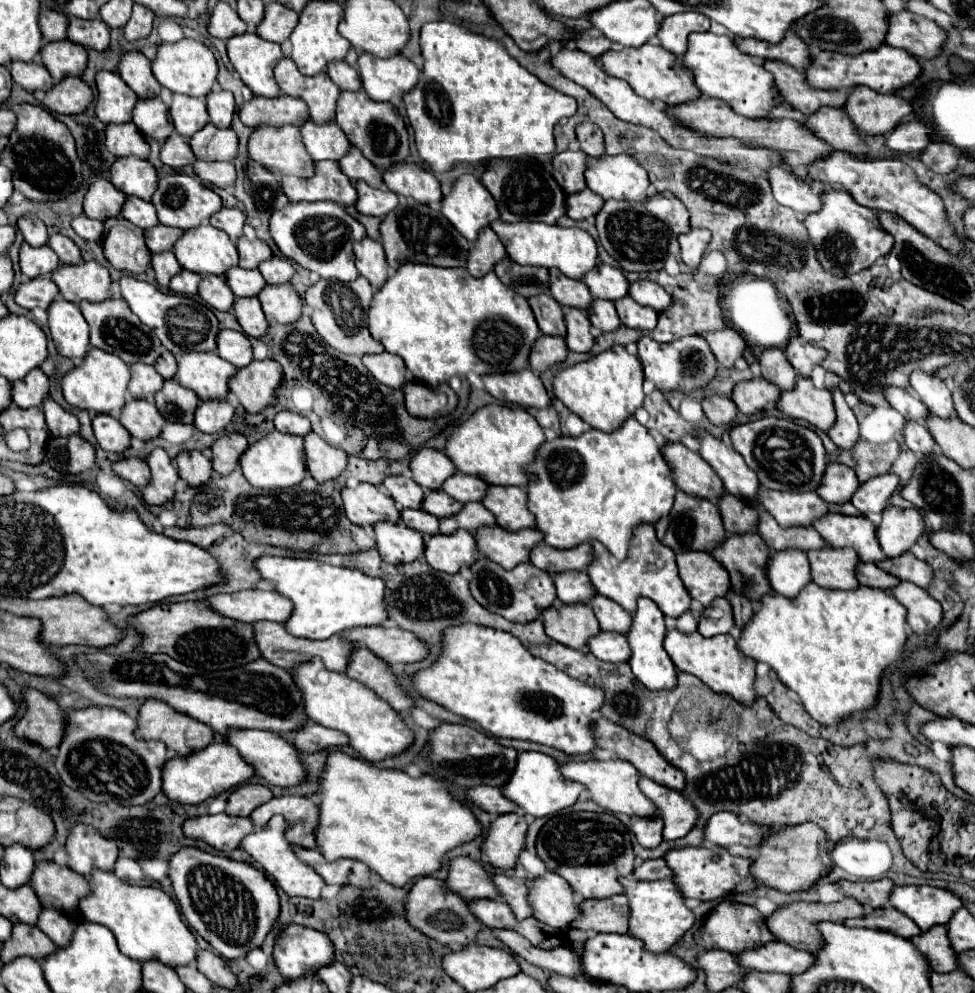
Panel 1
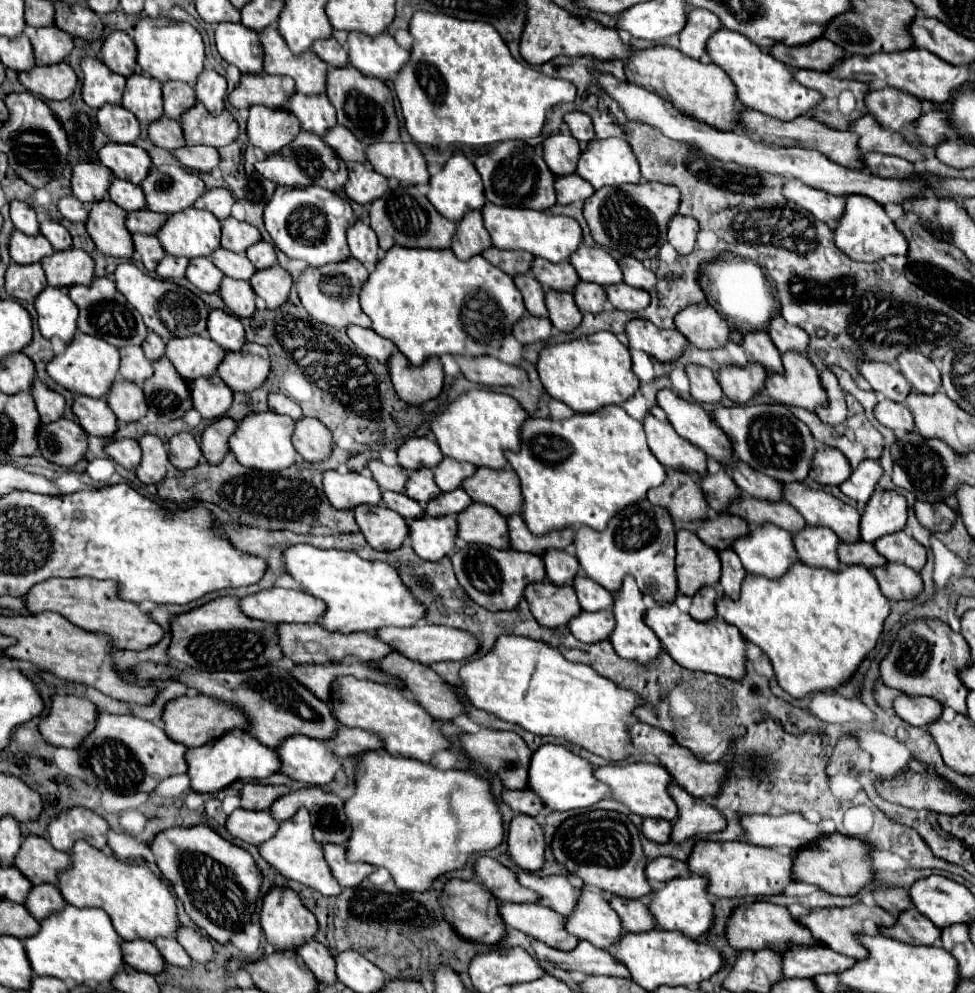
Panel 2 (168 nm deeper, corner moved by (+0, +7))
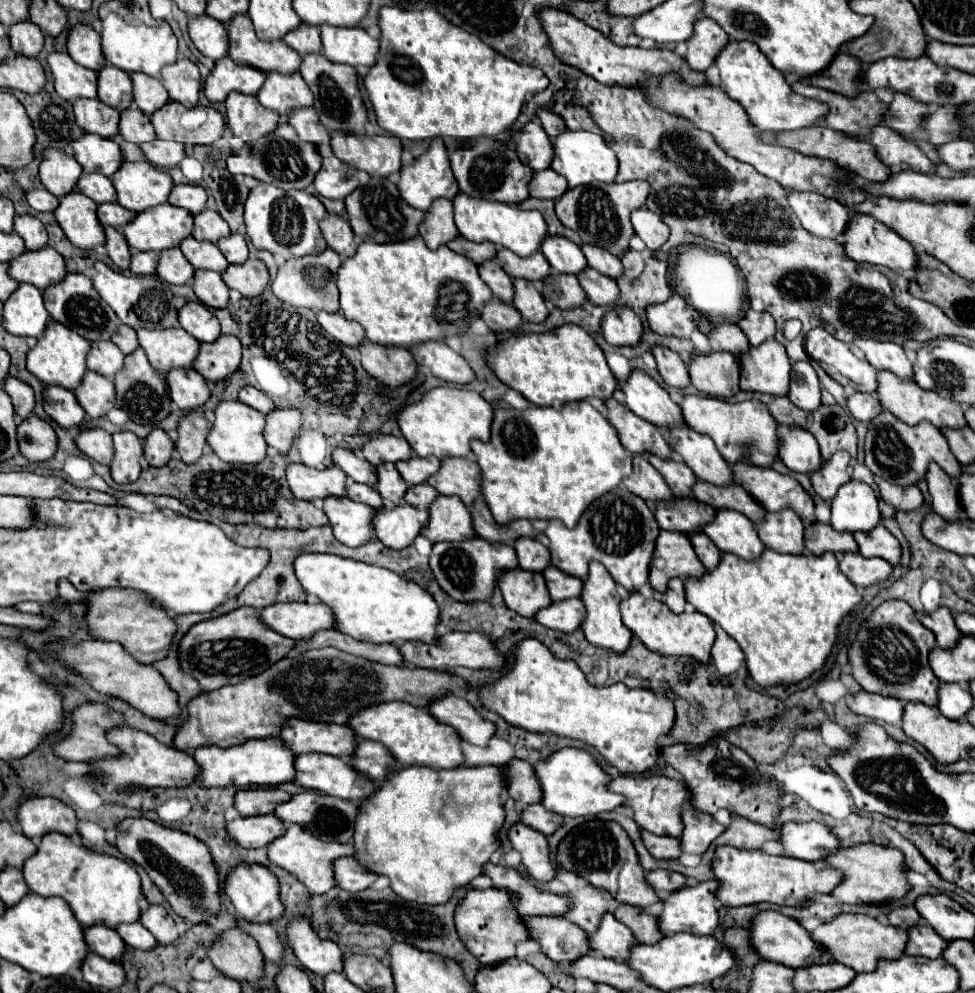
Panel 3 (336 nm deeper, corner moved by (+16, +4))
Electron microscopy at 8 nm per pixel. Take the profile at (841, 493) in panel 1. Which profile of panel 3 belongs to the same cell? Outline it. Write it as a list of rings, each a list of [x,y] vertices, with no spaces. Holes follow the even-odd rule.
[[[780,424],[780,458],[782,462],[798,474],[810,476],[820,464],[824,464],[820,450],[816,448],[816,440],[812,434],[800,428],[784,428]]]

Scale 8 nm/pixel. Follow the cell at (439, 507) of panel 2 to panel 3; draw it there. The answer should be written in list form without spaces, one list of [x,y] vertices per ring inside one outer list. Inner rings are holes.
[[[418,484],[418,486],[410,486],[404,500],[410,504],[410,506],[416,506],[416,508],[430,508],[432,500],[436,500],[440,494],[436,492],[436,488],[432,488],[430,484]]]

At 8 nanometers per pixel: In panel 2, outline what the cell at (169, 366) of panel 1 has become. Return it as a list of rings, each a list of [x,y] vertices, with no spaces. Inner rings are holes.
[[[148,331],[148,337],[146,337],[146,341],[142,343],[142,349],[144,349],[144,355],[146,355],[150,361],[156,361],[156,357],[164,355],[166,345],[164,345],[164,341],[162,341],[154,331]]]

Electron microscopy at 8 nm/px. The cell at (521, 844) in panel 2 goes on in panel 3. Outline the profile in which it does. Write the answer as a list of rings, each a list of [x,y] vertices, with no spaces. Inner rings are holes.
[[[518,822],[508,830],[508,840],[514,850],[522,856],[522,866],[530,874],[530,878],[538,882],[548,882],[556,874],[556,864],[550,860],[546,836],[530,826]]]

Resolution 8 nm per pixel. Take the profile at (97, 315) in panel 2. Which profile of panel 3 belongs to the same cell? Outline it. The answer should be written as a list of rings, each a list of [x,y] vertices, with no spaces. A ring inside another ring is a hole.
[[[68,274],[62,282],[52,284],[44,290],[44,304],[50,312],[50,316],[66,324],[66,328],[72,328],[76,334],[84,336],[90,342],[98,340],[110,340],[120,326],[118,316],[112,312],[112,308],[100,298],[100,294],[94,290],[92,280],[86,274]]]

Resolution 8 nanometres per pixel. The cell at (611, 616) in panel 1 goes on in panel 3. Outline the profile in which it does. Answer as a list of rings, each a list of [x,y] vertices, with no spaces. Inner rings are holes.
[[[548,566],[542,574],[546,578],[546,584],[548,584],[548,590],[554,602],[562,602],[568,598],[580,598],[580,588],[584,588],[580,578],[574,578],[554,566]]]

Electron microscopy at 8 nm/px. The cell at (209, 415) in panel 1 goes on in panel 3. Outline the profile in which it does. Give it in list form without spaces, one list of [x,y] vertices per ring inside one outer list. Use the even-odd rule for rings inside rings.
[[[194,368],[172,370],[168,372],[166,382],[172,402],[182,412],[192,412],[210,400],[210,388]]]

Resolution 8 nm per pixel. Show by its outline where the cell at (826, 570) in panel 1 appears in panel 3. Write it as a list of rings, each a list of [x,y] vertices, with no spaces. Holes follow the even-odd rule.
[[[766,512],[764,522],[756,524],[766,548],[780,554],[804,554],[804,522],[792,512]]]

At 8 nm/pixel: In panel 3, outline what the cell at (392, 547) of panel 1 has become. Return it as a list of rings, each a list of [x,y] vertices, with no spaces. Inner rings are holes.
[[[330,496],[324,500],[324,512],[330,520],[336,540],[342,544],[356,548],[360,544],[368,544],[368,540],[376,540],[376,532],[372,528],[374,508],[354,502],[350,498]]]

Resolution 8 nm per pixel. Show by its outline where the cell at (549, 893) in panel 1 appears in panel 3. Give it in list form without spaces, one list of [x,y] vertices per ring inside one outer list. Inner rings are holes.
[[[606,912],[604,916],[600,916],[600,926],[596,928],[596,932],[588,934],[588,942],[594,956],[624,962],[636,940],[622,922],[618,922],[610,912]]]

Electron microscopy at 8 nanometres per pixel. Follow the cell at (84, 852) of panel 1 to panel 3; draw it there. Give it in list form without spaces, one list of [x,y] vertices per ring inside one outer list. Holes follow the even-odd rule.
[[[32,798],[18,808],[20,830],[34,842],[42,840],[48,832],[60,832],[64,836],[78,834],[76,812],[58,798]]]

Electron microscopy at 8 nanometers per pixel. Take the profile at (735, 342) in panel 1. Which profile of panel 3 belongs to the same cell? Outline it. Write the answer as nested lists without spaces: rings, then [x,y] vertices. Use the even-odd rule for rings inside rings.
[[[672,294],[662,304],[650,306],[646,312],[650,328],[662,336],[676,336],[688,340],[700,322],[700,314],[692,306],[688,306],[686,300],[678,294]]]

